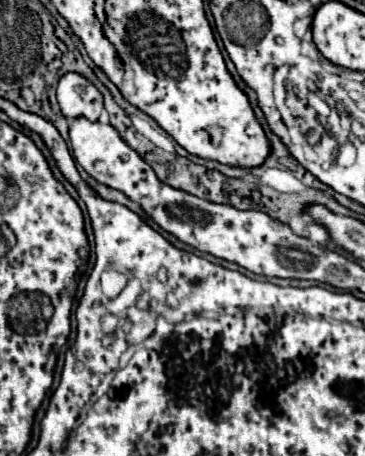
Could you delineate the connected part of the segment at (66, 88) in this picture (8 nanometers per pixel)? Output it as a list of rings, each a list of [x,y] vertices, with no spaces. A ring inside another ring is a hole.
[[[68,72],[58,82],[58,102],[66,118],[86,116],[88,120],[98,120],[104,102],[98,88],[78,72]]]

